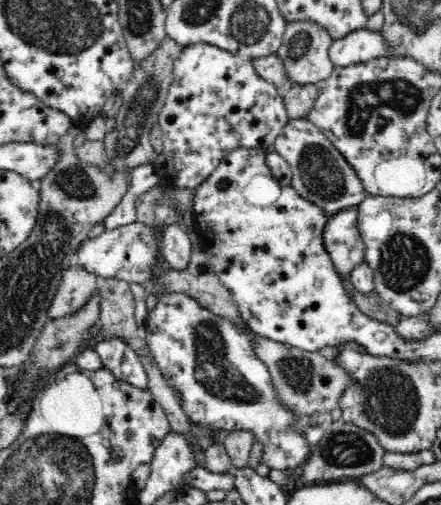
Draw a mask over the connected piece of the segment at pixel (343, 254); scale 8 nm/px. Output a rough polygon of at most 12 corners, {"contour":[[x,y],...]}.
{"contour":[[358,205],[330,216],[324,246],[347,282],[365,261]]}

